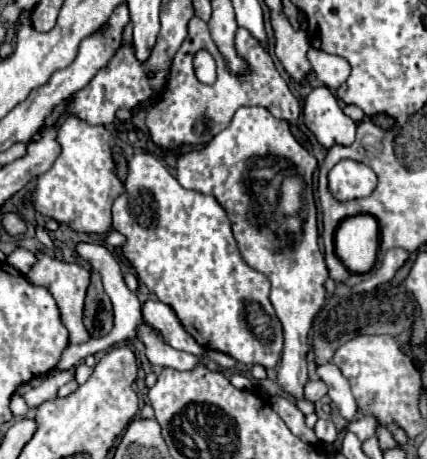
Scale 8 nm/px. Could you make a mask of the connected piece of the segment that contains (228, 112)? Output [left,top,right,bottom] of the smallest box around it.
[147,17,301,151]

